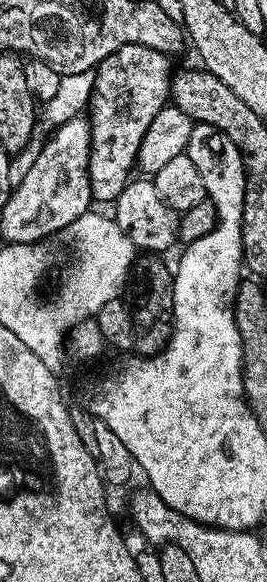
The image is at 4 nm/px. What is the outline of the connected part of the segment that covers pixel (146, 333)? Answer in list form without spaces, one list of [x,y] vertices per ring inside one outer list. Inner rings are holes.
[[[147,252],[136,257],[135,265],[131,268],[129,281],[125,287],[127,311],[131,314],[131,323],[138,331],[133,343],[133,350],[136,355],[144,358],[153,358],[157,354],[162,354],[167,347],[167,333],[172,329],[175,317],[173,270],[170,265],[167,267],[159,258],[162,257],[155,252]]]

